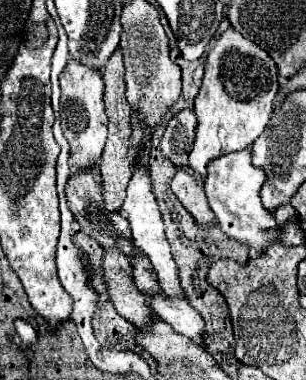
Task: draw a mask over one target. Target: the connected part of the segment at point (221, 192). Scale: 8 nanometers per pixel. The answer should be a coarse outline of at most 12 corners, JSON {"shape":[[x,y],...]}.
{"shape":[[250,150],[210,162],[204,192],[222,232],[262,252],[276,220]]}

